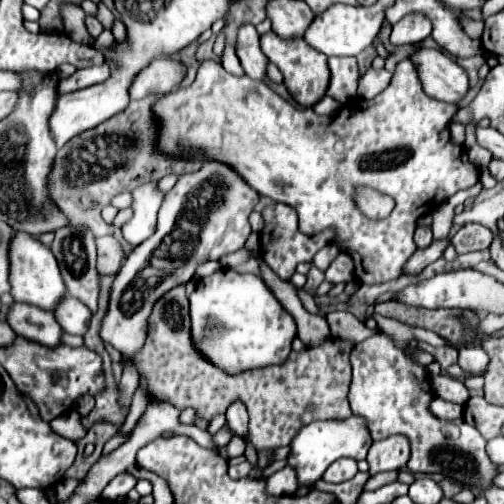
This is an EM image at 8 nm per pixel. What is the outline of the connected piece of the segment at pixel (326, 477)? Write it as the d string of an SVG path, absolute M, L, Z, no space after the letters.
M337 459L333 465L329 465L329 469L323 473L323 481L327 483L343 483L351 477L355 477L357 473L357 461L353 459Z

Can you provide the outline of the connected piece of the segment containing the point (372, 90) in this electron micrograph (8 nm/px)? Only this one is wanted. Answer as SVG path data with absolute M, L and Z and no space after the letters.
M369 67L358 81L357 94L363 99L373 99L381 93L391 81L391 73L387 69Z

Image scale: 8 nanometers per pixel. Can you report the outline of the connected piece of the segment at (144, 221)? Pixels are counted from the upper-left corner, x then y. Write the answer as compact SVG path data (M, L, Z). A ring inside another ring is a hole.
M157 183L137 187L133 191L133 217L123 225L123 237L131 245L141 245L149 235L155 233L157 211L161 207L163 193L157 191Z

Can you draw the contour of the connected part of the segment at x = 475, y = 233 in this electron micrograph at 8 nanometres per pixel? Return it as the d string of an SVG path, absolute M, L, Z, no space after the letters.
M467 223L451 237L451 245L455 247L457 253L489 249L491 243L493 243L493 231L479 223Z

